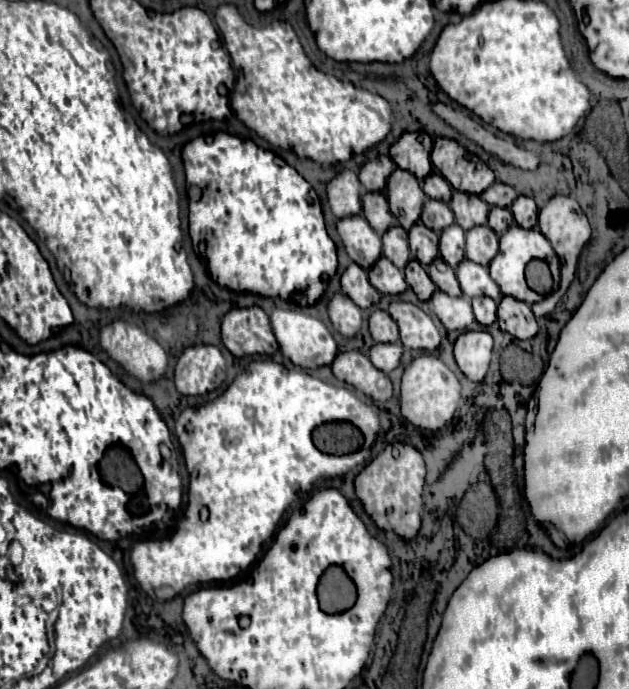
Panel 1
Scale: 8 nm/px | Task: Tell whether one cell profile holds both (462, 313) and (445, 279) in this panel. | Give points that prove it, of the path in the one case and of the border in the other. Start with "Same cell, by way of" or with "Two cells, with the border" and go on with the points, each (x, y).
Two cells, with the border (437, 288), (440, 289), (440, 291), (444, 291), (444, 293), (451, 295), (452, 297), (462, 296)

